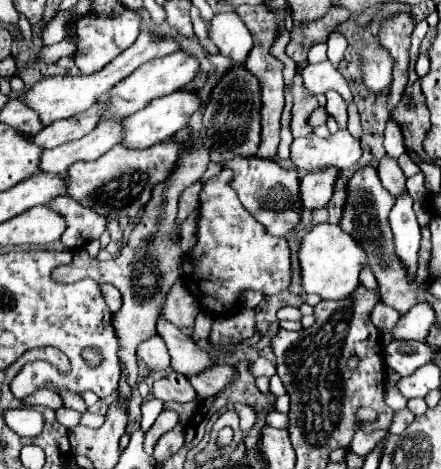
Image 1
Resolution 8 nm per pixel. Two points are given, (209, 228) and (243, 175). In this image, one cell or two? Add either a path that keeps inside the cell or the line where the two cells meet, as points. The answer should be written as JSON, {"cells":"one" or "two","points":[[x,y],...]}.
{"cells":"two","points":[[222,169],[228,168],[231,170],[233,177],[229,184],[238,193],[238,197],[246,211],[260,223]]}

